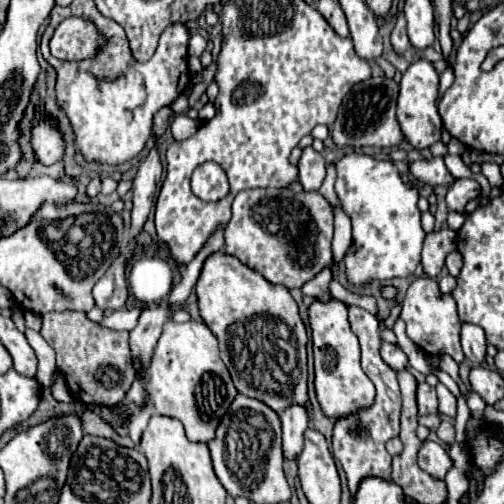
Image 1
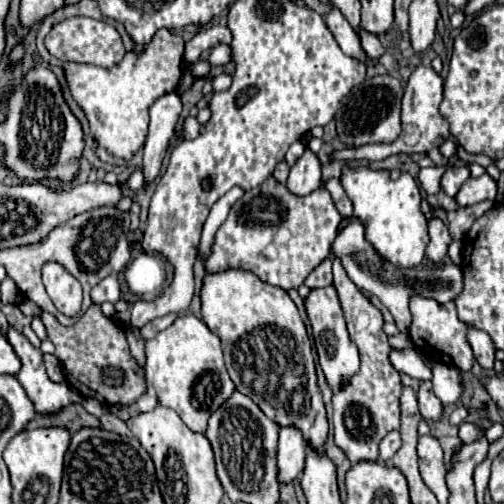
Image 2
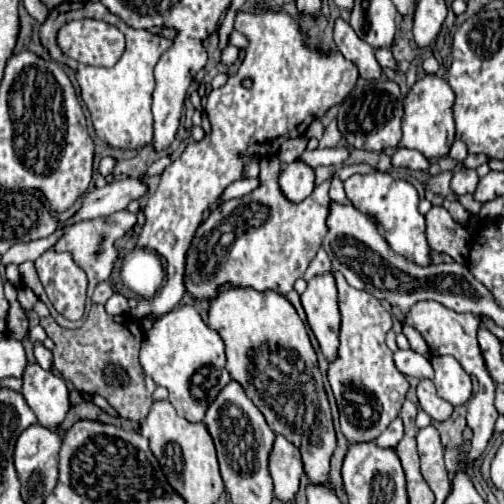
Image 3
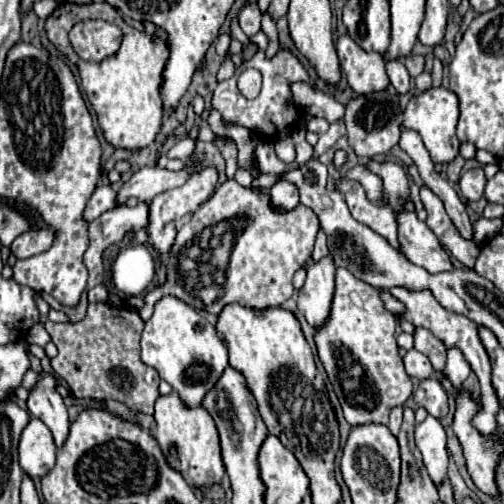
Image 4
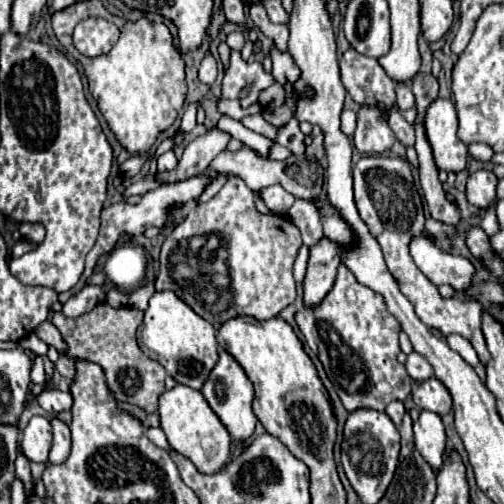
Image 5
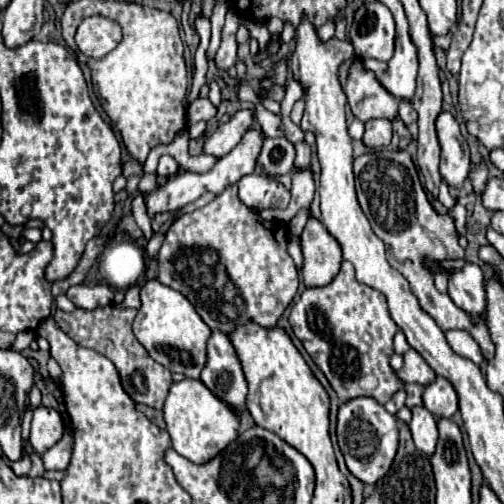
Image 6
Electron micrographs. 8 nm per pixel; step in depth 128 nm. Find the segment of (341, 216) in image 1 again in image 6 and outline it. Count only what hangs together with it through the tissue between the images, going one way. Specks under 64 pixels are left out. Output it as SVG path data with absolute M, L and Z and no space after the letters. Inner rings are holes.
M348 260L342 262L340 274L330 284L306 288L300 294L300 300L290 312L290 326L342 402L356 396L372 396L380 404L386 404L402 388L390 368L396 324L390 318L386 296L360 284ZM364 378L374 378L374 388L368 390Z

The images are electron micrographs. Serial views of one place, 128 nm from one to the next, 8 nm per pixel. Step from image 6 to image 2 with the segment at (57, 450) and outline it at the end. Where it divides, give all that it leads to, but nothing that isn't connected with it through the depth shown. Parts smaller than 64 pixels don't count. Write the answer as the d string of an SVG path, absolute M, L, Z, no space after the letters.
M10 328L6 338L22 360L22 368L16 378L26 390L38 414L58 414L64 406L82 400L76 388L68 386L66 382L52 382L48 378L42 362L42 352L34 348L22 332Z

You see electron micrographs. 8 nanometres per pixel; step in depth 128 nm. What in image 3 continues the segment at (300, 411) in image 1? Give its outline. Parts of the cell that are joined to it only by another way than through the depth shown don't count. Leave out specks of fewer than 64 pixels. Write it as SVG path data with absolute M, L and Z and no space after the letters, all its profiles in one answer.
M276 436L270 458L268 470L274 480L274 496L282 502L290 502L296 498L302 478L302 460L296 446L288 444L284 436Z

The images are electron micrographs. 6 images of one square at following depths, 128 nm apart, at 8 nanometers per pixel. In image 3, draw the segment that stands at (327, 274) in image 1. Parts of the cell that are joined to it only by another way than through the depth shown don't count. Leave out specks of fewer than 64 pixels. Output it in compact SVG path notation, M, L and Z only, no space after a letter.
M320 248L320 250L316 252L314 260L310 262L310 266L308 266L308 270L306 270L304 278L306 278L306 280L310 280L312 276L316 276L316 274L324 274L324 272L330 272L330 260L328 260L326 252Z

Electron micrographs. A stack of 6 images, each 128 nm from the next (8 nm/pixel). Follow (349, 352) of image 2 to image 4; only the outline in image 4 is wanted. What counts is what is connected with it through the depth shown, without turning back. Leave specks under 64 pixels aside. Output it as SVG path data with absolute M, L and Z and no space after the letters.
M330 256L308 266L308 276L298 296L298 308L314 328L328 318L328 308L334 296L334 272L336 264Z

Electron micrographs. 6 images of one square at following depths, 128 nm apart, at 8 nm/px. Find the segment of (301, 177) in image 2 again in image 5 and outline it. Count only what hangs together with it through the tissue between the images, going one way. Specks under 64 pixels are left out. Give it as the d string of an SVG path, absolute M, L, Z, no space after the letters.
M278 184L262 188L258 194L262 196L264 204L266 204L272 212L276 212L276 214L282 214L282 212L288 210L288 208L292 206L292 202L294 202L294 196L288 194L288 192L286 192L282 186L278 186Z

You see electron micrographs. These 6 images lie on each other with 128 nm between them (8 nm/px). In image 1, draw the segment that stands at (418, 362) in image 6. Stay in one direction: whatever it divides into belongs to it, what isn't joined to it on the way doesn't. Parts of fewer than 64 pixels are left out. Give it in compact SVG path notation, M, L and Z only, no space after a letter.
M382 344L380 348L380 354L382 354L382 360L392 368L392 370L404 370L408 366L408 356L404 354L402 348L394 346L394 344Z

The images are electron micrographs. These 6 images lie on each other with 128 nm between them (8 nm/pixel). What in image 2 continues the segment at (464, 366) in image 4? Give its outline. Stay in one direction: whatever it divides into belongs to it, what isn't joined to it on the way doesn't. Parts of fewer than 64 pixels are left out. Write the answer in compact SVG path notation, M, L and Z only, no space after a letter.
M434 364L432 366L432 386L444 406L455 404L465 390L464 376L454 366Z

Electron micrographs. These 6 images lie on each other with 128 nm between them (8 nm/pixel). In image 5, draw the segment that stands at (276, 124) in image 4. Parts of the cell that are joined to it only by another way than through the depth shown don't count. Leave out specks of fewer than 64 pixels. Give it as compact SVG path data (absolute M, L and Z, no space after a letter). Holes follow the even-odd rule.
M230 52L230 64L226 68L224 80L222 80L222 98L240 100L242 106L250 106L258 102L258 92L266 86L270 86L274 80L270 74L264 72L260 62L246 64L240 58L240 52ZM248 88L248 96L240 98L240 92Z

